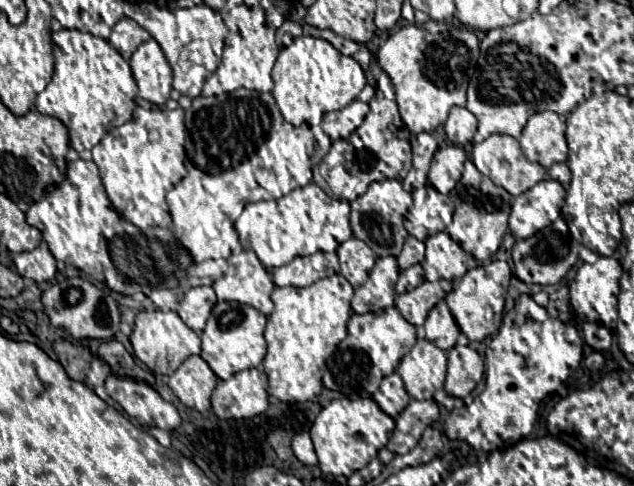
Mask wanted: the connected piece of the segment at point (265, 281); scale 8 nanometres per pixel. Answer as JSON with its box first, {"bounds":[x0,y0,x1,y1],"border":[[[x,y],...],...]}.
{"bounds":[212,251,274,315],"border":[[[242,251],[228,259],[228,271],[224,277],[212,283],[218,301],[238,301],[258,309],[264,315],[272,313],[270,293],[274,283],[266,267],[260,263],[256,253]]]}

